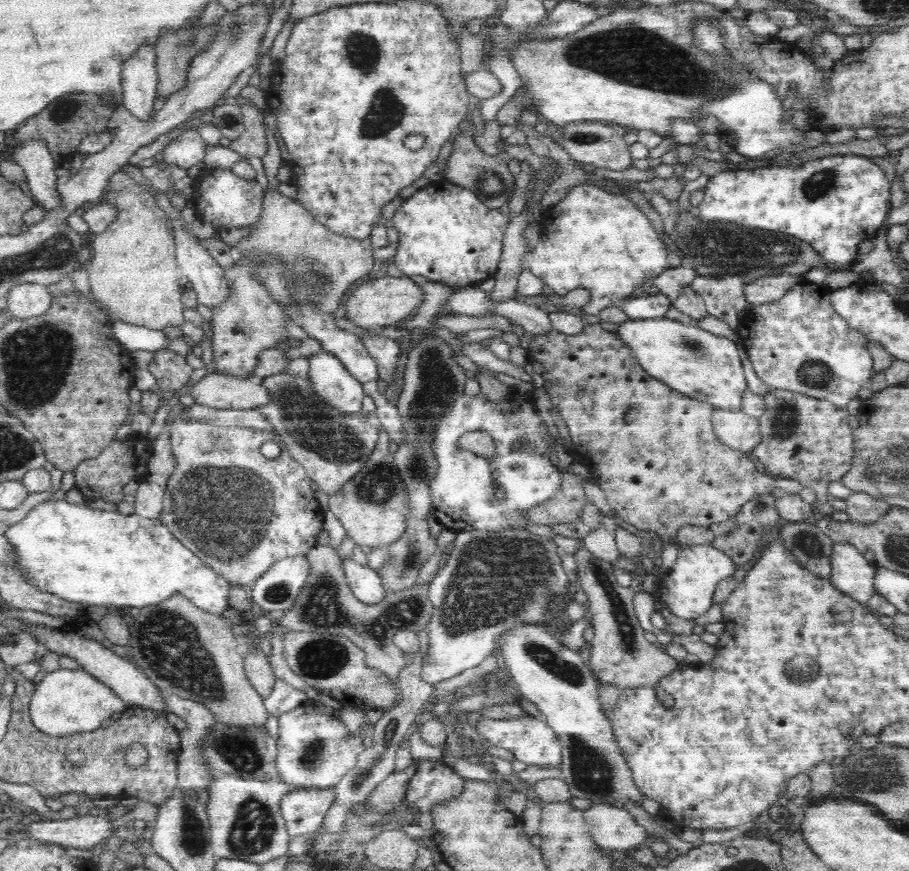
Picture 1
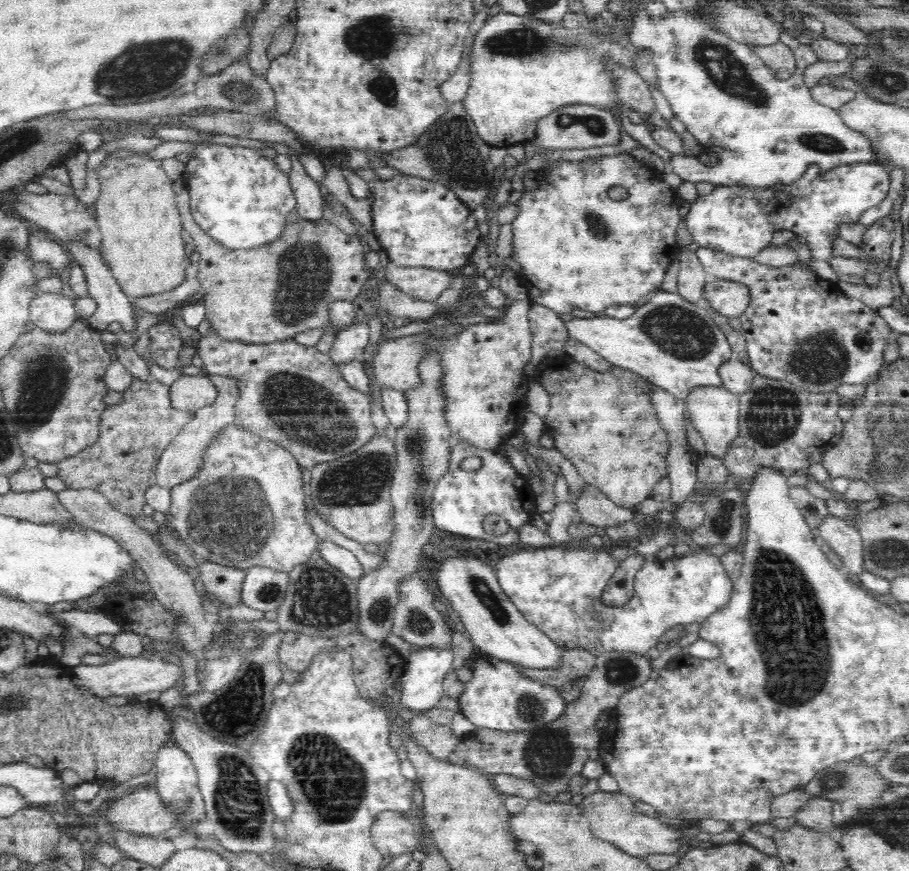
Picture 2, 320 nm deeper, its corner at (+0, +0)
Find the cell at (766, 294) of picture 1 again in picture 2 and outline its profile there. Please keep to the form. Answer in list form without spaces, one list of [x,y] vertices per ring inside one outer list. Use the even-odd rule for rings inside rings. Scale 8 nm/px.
[[[722,279],[707,281],[703,293],[707,306],[728,319],[740,317],[748,308],[751,297],[745,284]]]

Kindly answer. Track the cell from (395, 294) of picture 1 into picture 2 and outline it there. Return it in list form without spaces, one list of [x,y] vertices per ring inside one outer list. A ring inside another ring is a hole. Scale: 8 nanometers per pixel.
[[[389,261],[385,268],[385,277],[386,282],[398,287],[404,294],[435,302],[455,278],[449,271],[426,267],[399,267],[392,261]]]

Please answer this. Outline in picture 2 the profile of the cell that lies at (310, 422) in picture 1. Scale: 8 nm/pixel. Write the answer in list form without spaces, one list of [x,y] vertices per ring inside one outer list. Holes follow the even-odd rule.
[[[210,327],[206,336],[200,337],[198,341],[198,347],[195,348],[195,352],[197,352],[198,356],[202,359],[202,364],[207,369],[208,374],[218,374],[223,375],[224,377],[233,376],[234,378],[237,378],[239,400],[235,406],[234,424],[252,431],[264,440],[271,440],[272,442],[279,444],[282,448],[285,448],[288,450],[288,452],[290,452],[290,454],[292,454],[292,456],[298,461],[298,464],[300,464],[303,469],[311,469],[313,466],[316,466],[316,464],[336,460],[341,456],[349,455],[351,452],[363,447],[367,442],[370,442],[372,437],[377,434],[375,426],[372,422],[372,411],[370,411],[370,395],[348,384],[348,381],[344,380],[344,377],[340,374],[337,366],[332,363],[330,355],[328,355],[328,353],[323,354],[320,352],[320,350],[316,348],[316,345],[302,345],[297,343],[293,338],[281,340],[280,342],[270,343],[267,345],[248,344],[240,340],[222,339],[222,337],[220,337],[220,335],[218,335],[218,333],[216,333],[216,331]]]

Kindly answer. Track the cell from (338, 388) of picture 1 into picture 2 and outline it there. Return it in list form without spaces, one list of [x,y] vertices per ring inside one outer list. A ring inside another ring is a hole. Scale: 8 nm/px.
[[[357,320],[348,328],[336,331],[333,347],[328,355],[338,366],[352,359],[362,359],[364,348],[370,344],[370,326],[366,321]]]

